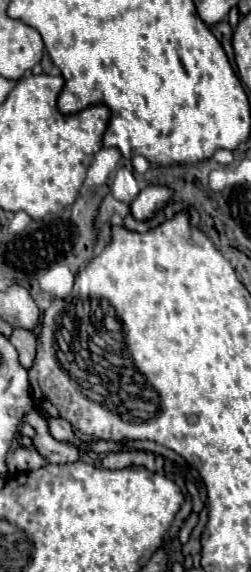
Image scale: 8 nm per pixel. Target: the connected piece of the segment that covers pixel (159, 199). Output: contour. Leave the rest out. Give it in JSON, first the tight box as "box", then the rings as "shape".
{"box":[131,186,173,220],"shape":[[[147,186],[139,192],[139,196],[131,202],[131,214],[137,220],[149,220],[153,214],[167,202],[171,200],[173,190],[167,186]]]}

